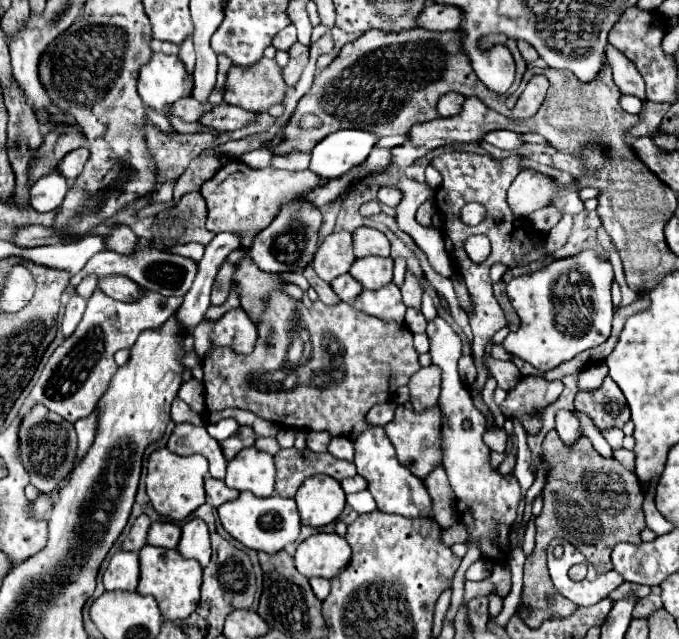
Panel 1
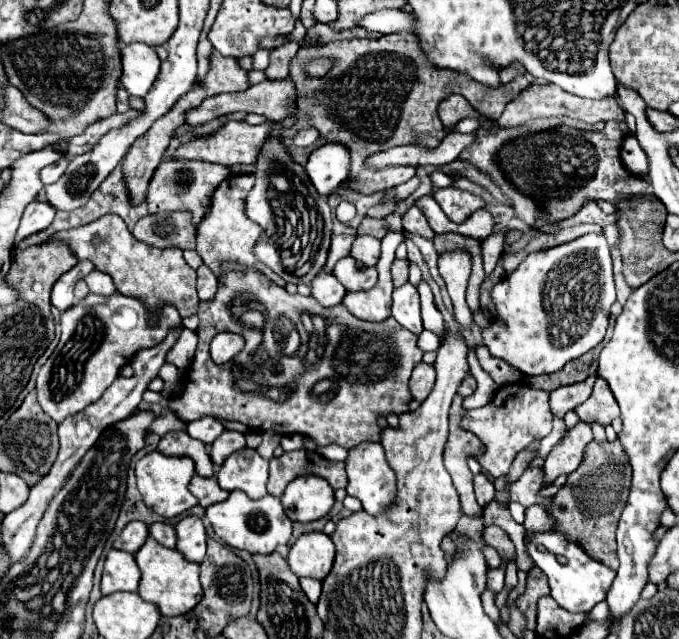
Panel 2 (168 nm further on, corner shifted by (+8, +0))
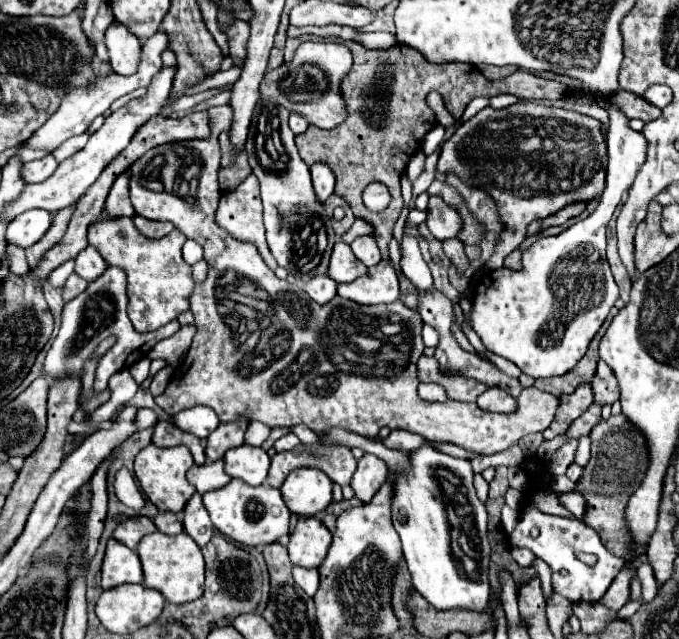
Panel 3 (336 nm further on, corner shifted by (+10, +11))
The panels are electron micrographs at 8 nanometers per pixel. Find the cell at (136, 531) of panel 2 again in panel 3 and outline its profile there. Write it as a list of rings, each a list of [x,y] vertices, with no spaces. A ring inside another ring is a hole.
[[[129,517],[117,525],[117,529],[113,531],[113,537],[117,541],[125,543],[129,549],[135,549],[137,543],[153,531],[157,531],[157,529],[149,517]]]

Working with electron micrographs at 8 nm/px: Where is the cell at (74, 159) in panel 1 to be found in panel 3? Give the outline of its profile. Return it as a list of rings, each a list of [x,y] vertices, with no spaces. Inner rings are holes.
[[[49,153],[49,155],[45,155],[43,159],[25,163],[25,167],[23,167],[23,177],[25,177],[27,183],[39,183],[39,181],[45,181],[47,177],[51,177],[55,169],[57,169],[57,161],[55,161],[55,157]]]

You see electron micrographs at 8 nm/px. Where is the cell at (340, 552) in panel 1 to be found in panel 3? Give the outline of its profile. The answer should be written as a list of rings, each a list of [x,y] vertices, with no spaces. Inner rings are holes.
[[[301,517],[289,539],[289,559],[293,565],[317,569],[327,557],[331,531],[315,517]]]

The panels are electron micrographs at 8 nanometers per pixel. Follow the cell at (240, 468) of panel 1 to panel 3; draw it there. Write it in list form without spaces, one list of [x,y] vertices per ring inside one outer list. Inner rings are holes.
[[[239,445],[225,453],[225,471],[229,477],[237,477],[249,485],[261,485],[267,477],[269,455],[261,447]]]

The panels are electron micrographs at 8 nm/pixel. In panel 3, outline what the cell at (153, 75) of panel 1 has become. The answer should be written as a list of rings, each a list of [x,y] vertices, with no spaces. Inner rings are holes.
[[[113,23],[105,33],[105,45],[109,49],[109,61],[115,73],[137,73],[137,61],[141,57],[141,41],[129,33],[123,25]]]

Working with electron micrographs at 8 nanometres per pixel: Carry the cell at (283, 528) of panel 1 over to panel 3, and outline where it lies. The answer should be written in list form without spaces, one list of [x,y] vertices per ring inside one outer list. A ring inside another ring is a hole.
[[[231,479],[223,489],[211,491],[203,495],[203,503],[211,515],[213,525],[229,539],[249,545],[263,547],[275,543],[281,535],[289,533],[289,509],[283,505],[283,497],[279,489],[263,483],[259,487],[251,487],[241,479]]]

